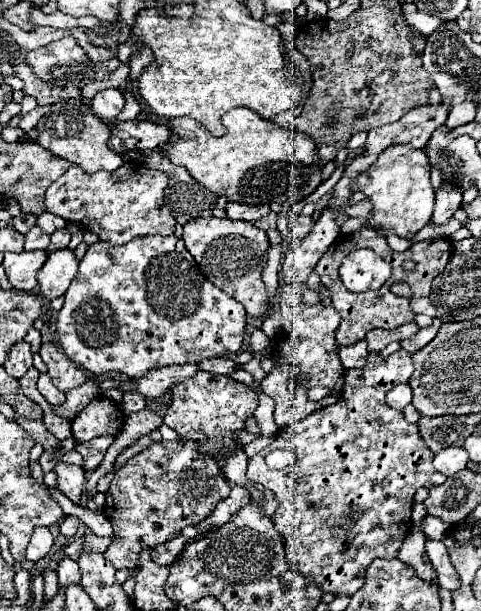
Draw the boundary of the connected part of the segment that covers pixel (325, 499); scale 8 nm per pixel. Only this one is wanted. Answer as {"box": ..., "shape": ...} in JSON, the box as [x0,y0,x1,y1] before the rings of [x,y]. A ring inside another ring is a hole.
{"box":[248,350,446,594],"shape":[[[398,350],[386,358],[370,352],[364,368],[352,368],[344,376],[344,386],[336,404],[320,408],[302,422],[288,426],[288,430],[278,434],[270,446],[248,460],[248,478],[260,482],[268,490],[274,486],[272,492],[276,494],[280,506],[272,518],[284,538],[290,566],[318,582],[324,592],[354,594],[364,584],[364,572],[372,560],[394,558],[394,552],[412,526],[408,522],[414,492],[420,486],[428,488],[446,480],[440,472],[434,470],[434,452],[426,448],[418,428],[408,424],[404,414],[392,410],[384,400],[388,390],[392,390],[396,384],[408,382],[412,370],[412,360],[406,350]],[[342,504],[354,504],[354,508],[362,508],[358,524],[342,524],[342,520],[338,520]]]}

